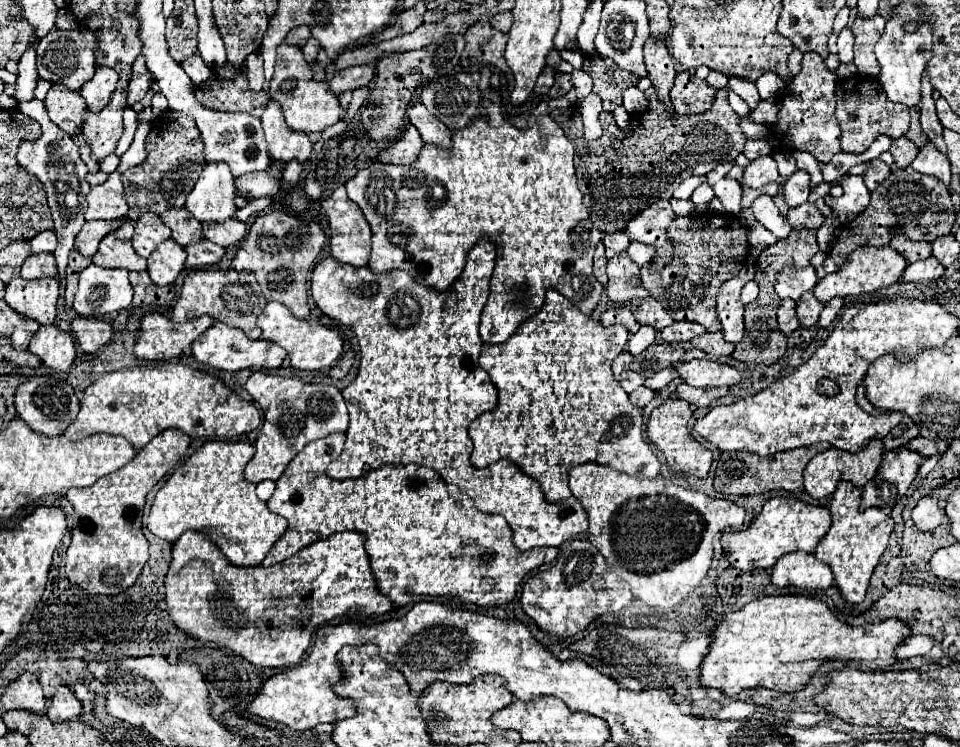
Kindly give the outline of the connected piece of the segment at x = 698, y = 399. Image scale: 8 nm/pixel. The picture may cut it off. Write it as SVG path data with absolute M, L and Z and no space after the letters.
M681 383L677 387L677 397L695 405L695 407L707 407L713 403L713 399L717 401L719 397L727 395L727 387L713 387L713 389L697 389L697 387L691 387L687 383Z

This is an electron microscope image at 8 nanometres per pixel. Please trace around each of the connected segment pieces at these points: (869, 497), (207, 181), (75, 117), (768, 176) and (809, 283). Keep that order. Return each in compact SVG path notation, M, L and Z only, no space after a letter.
M905 447L883 455L877 475L863 487L861 507L893 507L913 483L921 465L921 455Z
M207 163L203 173L199 175L193 191L187 195L185 201L185 209L193 213L195 219L203 221L215 221L215 223L223 223L225 219L233 219L237 213L237 205L235 199L239 197L239 191L235 189L235 179L229 171L229 167L225 163Z
M51 85L47 97L45 97L45 107L49 111L49 117L55 125L59 125L65 133L73 135L77 127L83 123L83 111L85 111L85 99L81 97L79 91L71 91L59 85Z
M771 155L759 157L759 159L751 161L751 163L745 167L741 185L751 187L751 189L759 189L759 187L769 185L769 183L779 183L777 163L775 163L775 159L773 159Z
M809 265L805 269L783 269L777 275L775 281L775 291L781 299L789 297L789 299L799 299L805 291L811 291L817 283L817 275L815 269Z

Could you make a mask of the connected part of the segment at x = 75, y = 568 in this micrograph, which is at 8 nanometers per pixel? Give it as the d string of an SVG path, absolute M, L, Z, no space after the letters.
M165 429L147 443L125 467L97 479L91 487L69 489L67 501L75 509L73 541L65 555L65 573L91 595L119 595L141 575L149 559L149 541L141 531L145 495L183 459L189 447L187 435L177 429Z

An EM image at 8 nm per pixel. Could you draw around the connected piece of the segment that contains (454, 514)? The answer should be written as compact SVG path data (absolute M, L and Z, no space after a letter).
M335 433L311 441L301 453L297 453L287 465L285 473L275 483L275 493L267 501L267 507L289 521L285 535L271 547L263 565L281 563L295 555L299 549L315 543L317 539L329 537L331 533L357 531L367 537L365 547L371 561L373 577L377 577L379 591L403 607L419 595L431 595L439 599L457 599L477 607L497 607L515 599L519 581L543 563L551 563L557 557L557 547L541 547L531 551L519 551L511 543L511 527L503 517L481 513L475 503L461 493L455 485L447 485L433 469L421 465L381 465L373 473L359 479L335 481L325 475L329 461L339 457L344 448L345 435Z

